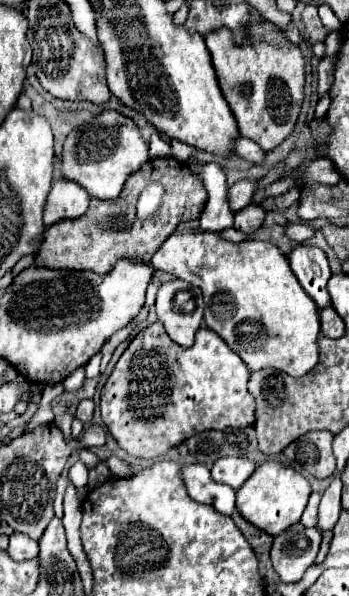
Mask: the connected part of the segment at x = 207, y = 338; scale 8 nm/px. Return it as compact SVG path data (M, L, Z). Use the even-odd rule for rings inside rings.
M154 322L130 340L106 380L100 396L102 420L122 450L150 460L196 432L252 426L254 398L246 390L248 378L248 366L212 330L202 326L194 346L184 348L170 340L160 322Z

